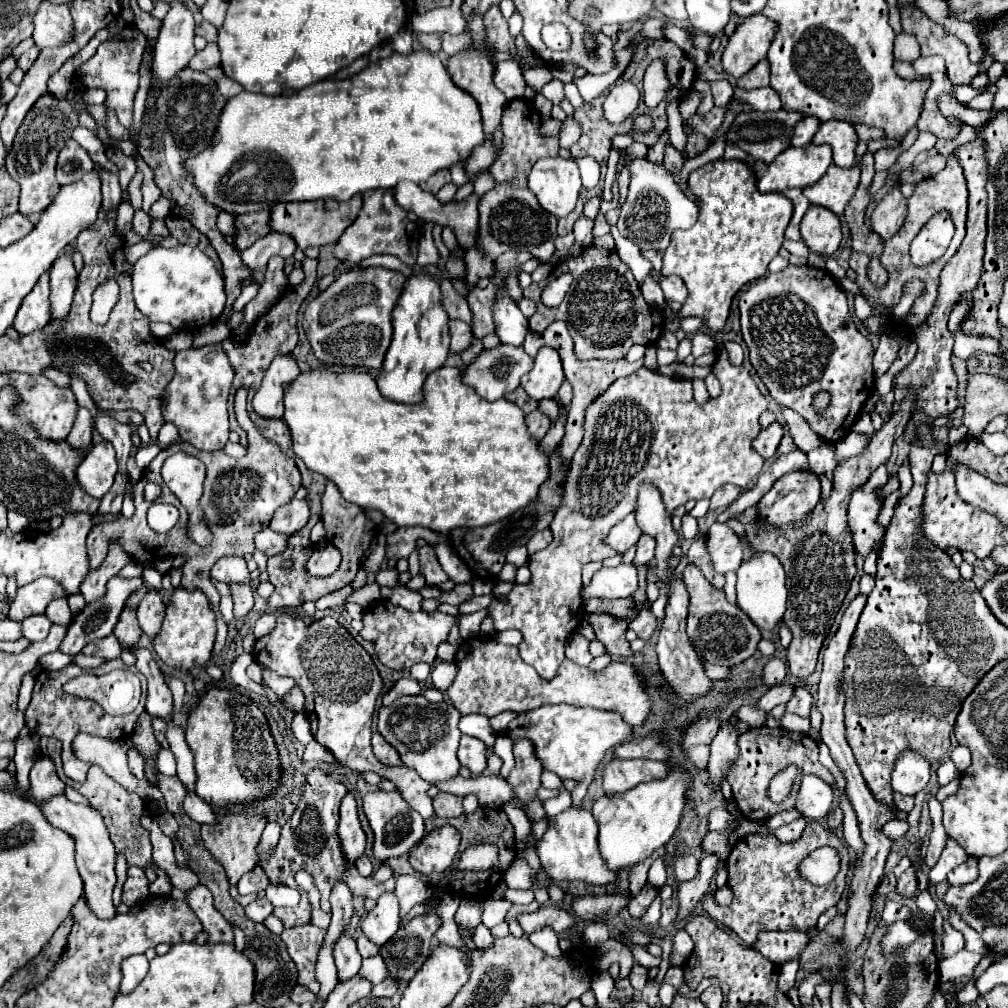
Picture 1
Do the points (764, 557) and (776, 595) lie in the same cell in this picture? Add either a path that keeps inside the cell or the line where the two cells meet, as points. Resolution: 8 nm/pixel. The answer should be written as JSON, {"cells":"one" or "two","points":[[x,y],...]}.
{"cells":"one","points":[[770,576]]}

